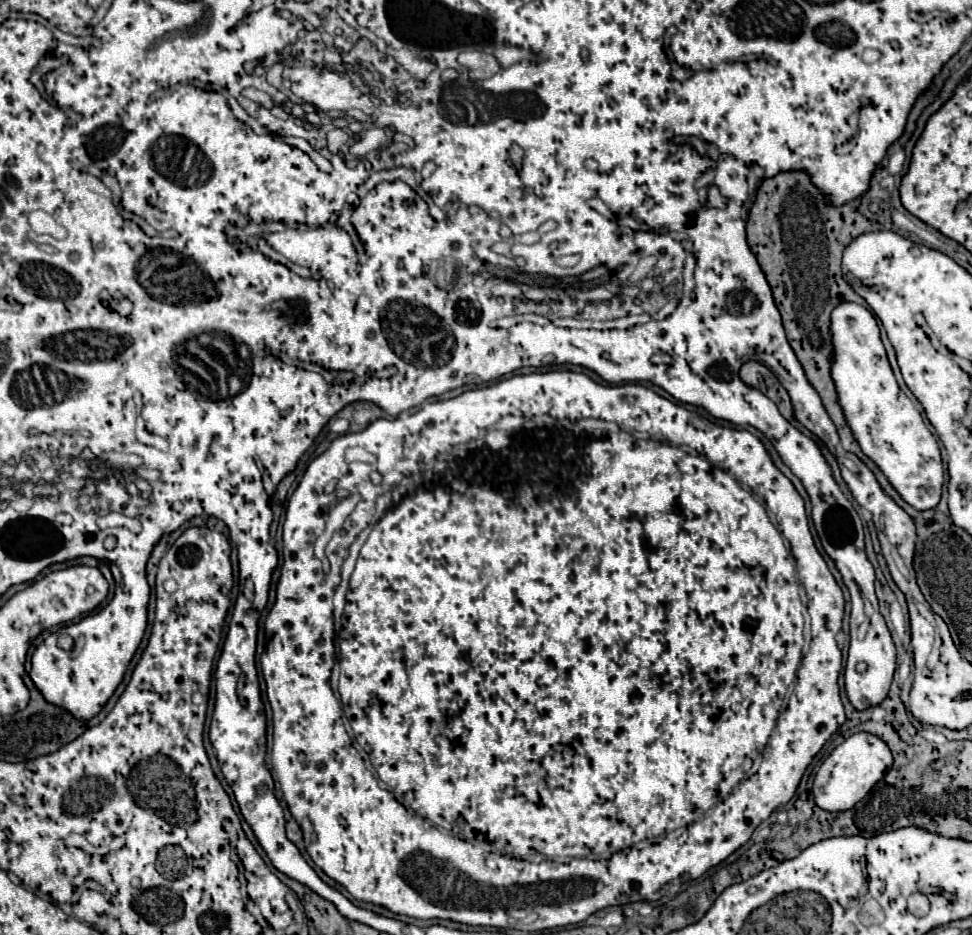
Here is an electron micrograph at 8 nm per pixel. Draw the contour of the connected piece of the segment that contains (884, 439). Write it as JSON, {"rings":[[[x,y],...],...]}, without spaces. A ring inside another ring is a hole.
{"rings":[[[844,302],[834,308],[830,321],[836,359],[832,375],[840,405],[856,441],[860,443],[862,451],[882,469],[906,503],[920,511],[936,507],[944,483],[940,449],[934,435],[924,425],[920,411],[914,409],[914,403],[896,383],[874,315],[862,305]]]}

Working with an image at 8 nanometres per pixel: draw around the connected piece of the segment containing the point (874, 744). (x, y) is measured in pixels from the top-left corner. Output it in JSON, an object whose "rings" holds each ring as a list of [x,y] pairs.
{"rings":[[[854,733],[842,745],[838,745],[830,757],[822,763],[814,779],[814,801],[824,811],[846,811],[852,809],[886,773],[892,765],[892,753],[888,745],[870,733]]]}

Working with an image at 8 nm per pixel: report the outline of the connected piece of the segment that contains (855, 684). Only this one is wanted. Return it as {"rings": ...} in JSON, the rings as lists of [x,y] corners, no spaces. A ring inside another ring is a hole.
{"rings":[[[742,381],[742,425],[748,423],[762,431],[770,441],[776,441],[776,451],[782,461],[792,469],[792,473],[806,487],[812,501],[812,519],[822,541],[824,551],[836,561],[838,571],[842,573],[844,585],[852,595],[852,611],[850,611],[850,651],[846,659],[846,695],[854,709],[864,711],[882,703],[888,695],[894,667],[896,667],[896,649],[886,627],[884,617],[878,611],[878,599],[874,593],[874,567],[864,553],[864,531],[862,521],[852,507],[852,503],[844,497],[838,483],[834,481],[832,469],[826,463],[820,447],[814,439],[800,433],[792,423],[788,423],[774,401],[770,401],[762,391],[746,385]],[[856,663],[866,663],[866,671],[856,671]]]}

